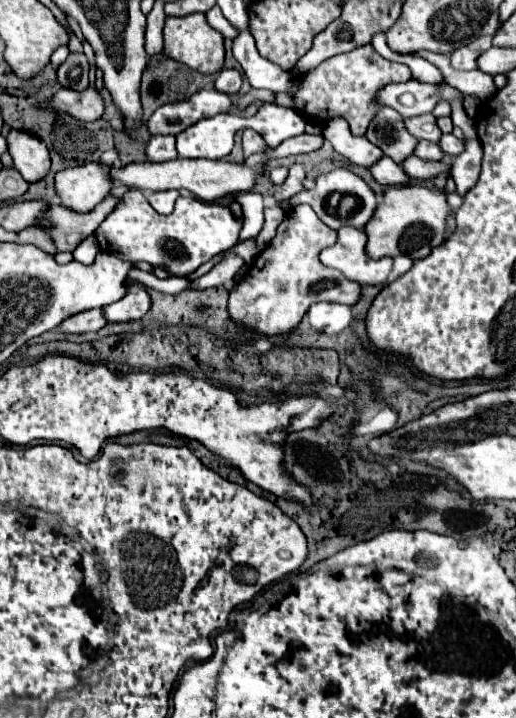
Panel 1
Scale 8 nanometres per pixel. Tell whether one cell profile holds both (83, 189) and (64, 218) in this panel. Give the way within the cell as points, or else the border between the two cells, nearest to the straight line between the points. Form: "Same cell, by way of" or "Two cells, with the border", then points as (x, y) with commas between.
Two cells, with the border (61, 205), (65, 208), (73, 209), (75, 212), (86, 214), (87, 212), (91, 212), (91, 210), (95, 208), (97, 204), (100, 204), (109, 195)

